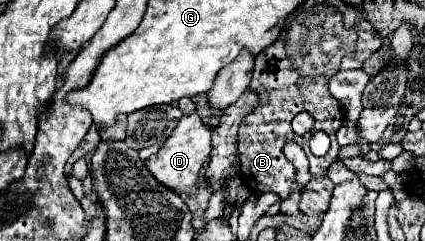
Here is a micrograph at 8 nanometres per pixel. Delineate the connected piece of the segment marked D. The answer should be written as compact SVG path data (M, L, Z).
M197 114L183 116L179 120L177 128L173 130L173 134L163 144L163 148L147 160L149 172L157 178L159 184L167 186L169 190L175 190L177 194L195 196L197 188L199 188L199 172L201 172L205 160L211 156L211 136L213 136L213 130L203 126L203 122Z

